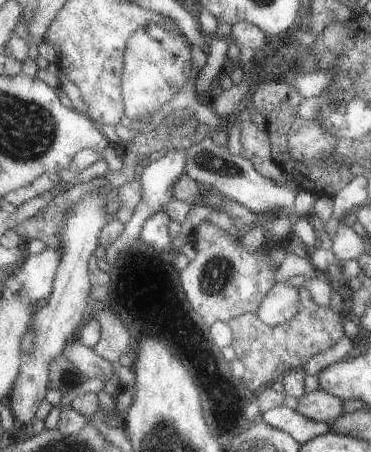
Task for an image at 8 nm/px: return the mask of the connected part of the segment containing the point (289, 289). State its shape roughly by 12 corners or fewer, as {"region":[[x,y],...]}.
{"region":[[278,281],[255,315],[265,325],[298,310],[296,281]]}

